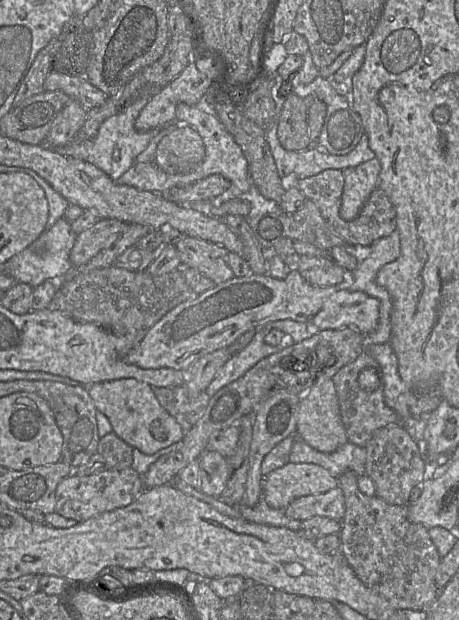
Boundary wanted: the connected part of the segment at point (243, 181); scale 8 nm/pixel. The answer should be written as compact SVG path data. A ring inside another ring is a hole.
M206 100L200 101L196 105L180 103L176 108L173 122L187 122L200 135L205 147L203 160L194 171L183 175L183 179L189 180L190 184L213 174L220 174L227 179L230 182L229 188L217 198L212 199L212 204L221 204L227 200L238 198L241 194L250 190L250 187L254 184L250 177L247 160L233 136L214 114L214 108L211 104L208 104Z

